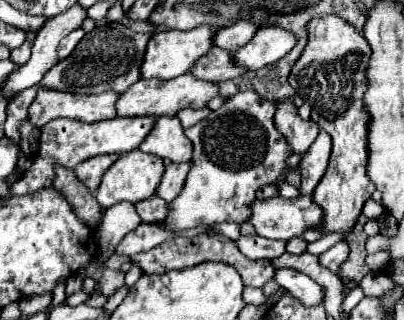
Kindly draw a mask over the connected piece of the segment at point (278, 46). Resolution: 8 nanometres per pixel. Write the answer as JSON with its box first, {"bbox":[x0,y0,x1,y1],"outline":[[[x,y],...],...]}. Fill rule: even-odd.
{"bbox":[233,28,297,70],"outline":[[[259,28],[245,46],[233,52],[233,62],[245,70],[259,70],[283,58],[295,44],[297,38],[283,28]]]}

